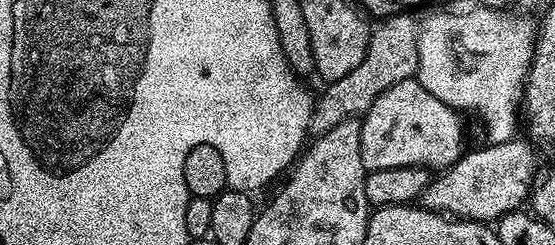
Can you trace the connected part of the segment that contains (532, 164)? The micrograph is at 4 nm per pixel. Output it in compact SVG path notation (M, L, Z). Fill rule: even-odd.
M515 139L495 145L486 143L483 149L463 152L457 161L431 180L420 198L421 208L464 221L483 223L497 223L505 213L521 210L536 184L534 172L538 169L538 157L533 149L535 146L526 141Z

